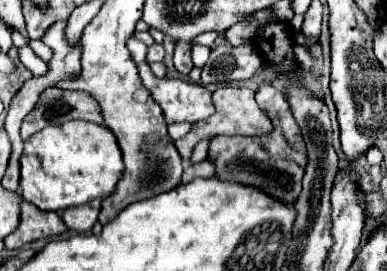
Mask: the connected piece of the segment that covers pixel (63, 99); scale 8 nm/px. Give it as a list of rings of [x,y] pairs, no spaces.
[[[47,88],[35,108],[25,116],[21,126],[21,138],[27,140],[31,134],[43,130],[51,124],[63,124],[67,120],[87,120],[95,124],[103,124],[101,108],[97,100],[81,90],[61,90]]]

